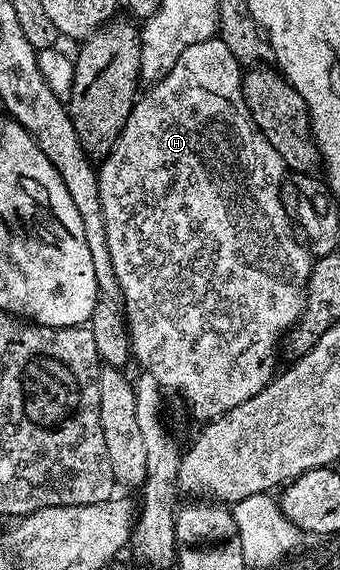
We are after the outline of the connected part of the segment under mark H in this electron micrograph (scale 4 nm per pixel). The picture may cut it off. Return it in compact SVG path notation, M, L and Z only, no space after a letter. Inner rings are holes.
M212 38L212 39L210 39L210 40L206 40L206 41L205 41L205 42L197 42L197 46L189 46L189 50L181 50L181 54L180 54L180 55L179 55L179 57L178 57L178 58L177 58L177 62L173 62L173 66L172 66L172 67L171 67L171 69L169 69L169 71L167 71L167 73L165 73L165 75L164 75L164 76L163 76L163 77L162 77L162 78L160 78L160 79L159 79L159 80L156 80L156 81L154 81L154 83L152 83L152 84L151 84L151 85L150 85L150 87L148 87L148 88L151 88L151 89L149 89L149 90L148 90L148 92L147 92L147 93L145 93L145 92L146 92L146 91L144 91L144 92L143 92L143 93L142 93L142 95L140 95L140 96L139 96L139 97L138 97L138 99L136 99L136 101L135 101L135 109L133 109L133 110L132 110L132 111L131 111L131 113L130 113L130 114L129 114L129 118L128 118L128 119L127 119L127 121L126 121L126 122L125 122L125 126L124 126L124 127L123 127L123 129L122 129L122 130L121 130L121 134L120 134L120 135L119 135L119 136L118 136L118 138L117 138L117 139L115 139L115 145L114 145L114 146L113 146L113 147L111 147L111 153L109 153L109 155L108 155L108 156L105 156L105 157L102 157L102 160L101 160L101 163L100 163L100 164L99 164L99 165L98 165L98 168L97 168L97 171L98 171L98 173L99 173L99 197L100 197L100 198L101 198L101 206L102 206L102 207L103 207L103 213L104 213L104 214L105 214L105 234L106 234L106 235L107 235L107 241L108 241L108 242L109 242L109 258L113 258L113 274L117 274L117 282L118 282L118 283L119 283L119 296L120 296L120 297L121 297L121 301L122 301L122 300L123 300L123 306L122 306L122 304L121 304L121 312L122 312L122 314L123 314L123 316L124 316L124 317L125 317L125 321L126 321L126 327L127 327L127 334L128 334L128 336L130 336L130 338L131 338L131 355L132 355L132 357L133 357L133 360L134 360L134 363L136 363L136 362L137 362L137 363L139 363L139 364L140 364L140 365L139 365L139 366L138 366L138 367L139 367L139 368L140 368L140 369L142 369L142 371L144 371L144 372L148 372L148 373L149 373L149 374L153 374L153 378L157 378L157 382L158 382L158 383L159 383L159 386L160 386L160 388L162 388L162 389L164 389L164 390L170 390L170 388L172 388L172 390L173 390L173 391L175 391L175 392L180 392L180 394L181 394L181 395L183 395L183 396L184 396L184 398L185 398L185 399L187 399L187 400L188 400L188 402L189 402L189 403L191 403L191 412L192 412L192 414L193 414L193 415L195 415L195 416L196 416L196 418L197 418L197 419L199 419L199 420L201 420L201 421L200 421L200 422L208 422L208 421L211 421L211 420L215 420L215 419L217 419L217 418L218 418L218 417L219 417L219 416L221 416L221 415L223 415L223 414L225 414L225 413L226 413L226 412L227 412L227 411L229 411L229 410L231 410L231 409L233 409L233 408L234 408L234 407L235 407L235 406L239 406L239 405L241 405L241 402L246 402L246 401L248 401L248 400L249 400L249 398L252 398L252 397L253 397L253 395L255 395L255 394L257 394L257 393L258 393L258 392L259 392L259 391L261 391L261 390L262 390L262 388L263 388L263 387L265 387L265 386L266 386L266 385L267 385L267 384L268 384L268 383L270 383L270 381L271 381L271 380L272 380L272 379L273 379L273 373L274 373L274 372L275 372L275 371L276 371L276 368L275 368L275 347L277 347L277 346L278 346L278 344L279 344L279 347L280 347L280 344L281 344L281 341L282 341L282 340L283 340L283 339L284 339L284 337L286 337L286 335L287 335L287 333L288 333L288 332L290 332L290 331L291 331L291 327L293 327L293 325L294 325L294 324L295 324L295 323L296 323L296 322L297 322L297 321L299 321L299 316L300 316L300 314L301 314L301 313L303 313L303 307L304 307L304 306L305 306L305 302L306 302L306 301L307 301L307 294L306 294L306 290L307 290L307 279L308 279L308 278L309 278L309 274L310 274L310 273L311 273L311 266L312 266L312 263L313 263L313 257L312 257L312 255L311 255L311 253L310 253L310 252L308 252L308 250L307 250L307 246L306 246L306 244L304 244L304 243L303 243L303 241L302 241L302 239L300 239L300 237L299 237L299 236L298 236L298 235L297 235L297 233L296 233L296 231L295 231L295 229L294 229L294 227L293 227L293 225L292 225L292 223L291 223L291 220L290 220L290 219L289 219L289 217L288 217L288 216L287 216L287 215L286 215L286 214L285 214L285 206L281 206L281 186L282 186L282 185L283 185L283 178L284 178L284 175L285 175L285 165L284 165L284 163L283 163L283 159L282 159L282 158L281 158L281 154L277 154L277 150L273 150L273 146L269 146L269 142L268 142L268 141L267 141L267 139L266 139L266 138L265 138L265 134L261 134L261 130L260 130L260 129L259 129L259 128L258 128L258 127L257 127L257 125L255 125L255 123L254 123L254 122L253 122L253 118L252 118L252 117L251 117L251 115L250 115L250 114L249 114L249 110L248 110L248 109L247 109L247 107L246 107L246 106L245 106L245 98L244 98L244 97L243 97L243 73L244 73L244 69L243 69L243 68L242 68L242 67L241 67L241 66L240 66L240 64L239 64L239 63L238 63L238 62L237 62L237 58L233 58L233 53L232 53L232 52L230 52L230 50L229 50L229 46L225 46L225 42L221 42L221 41L220 41L220 40L218 40L218 39L217 39L217 38Z

